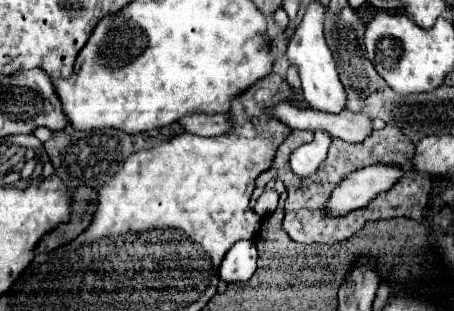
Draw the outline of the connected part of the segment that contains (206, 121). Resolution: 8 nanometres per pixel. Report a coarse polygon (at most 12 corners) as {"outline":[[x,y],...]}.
{"outline":[[185,115],[179,125],[201,137],[231,129],[227,115]]}

